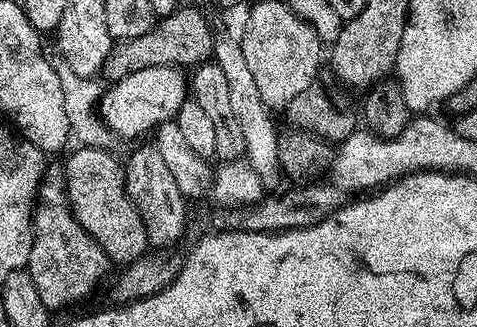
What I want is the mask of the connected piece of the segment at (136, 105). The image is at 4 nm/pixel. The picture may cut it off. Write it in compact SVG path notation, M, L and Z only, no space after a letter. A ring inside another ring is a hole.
M176 65L144 67L144 71L132 71L132 75L113 82L110 89L103 92L100 102L100 113L107 126L115 134L134 137L140 133L149 134L162 121L175 120L180 107L188 100L188 77L182 73L185 72Z

